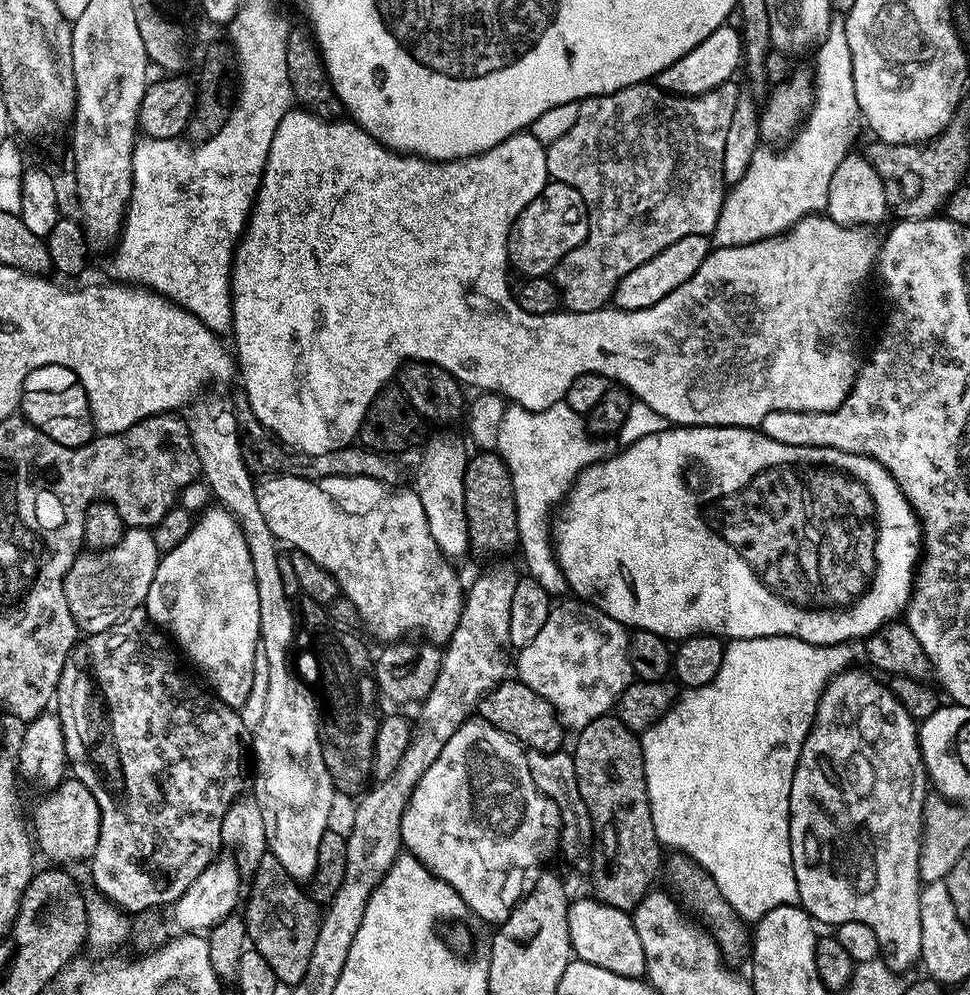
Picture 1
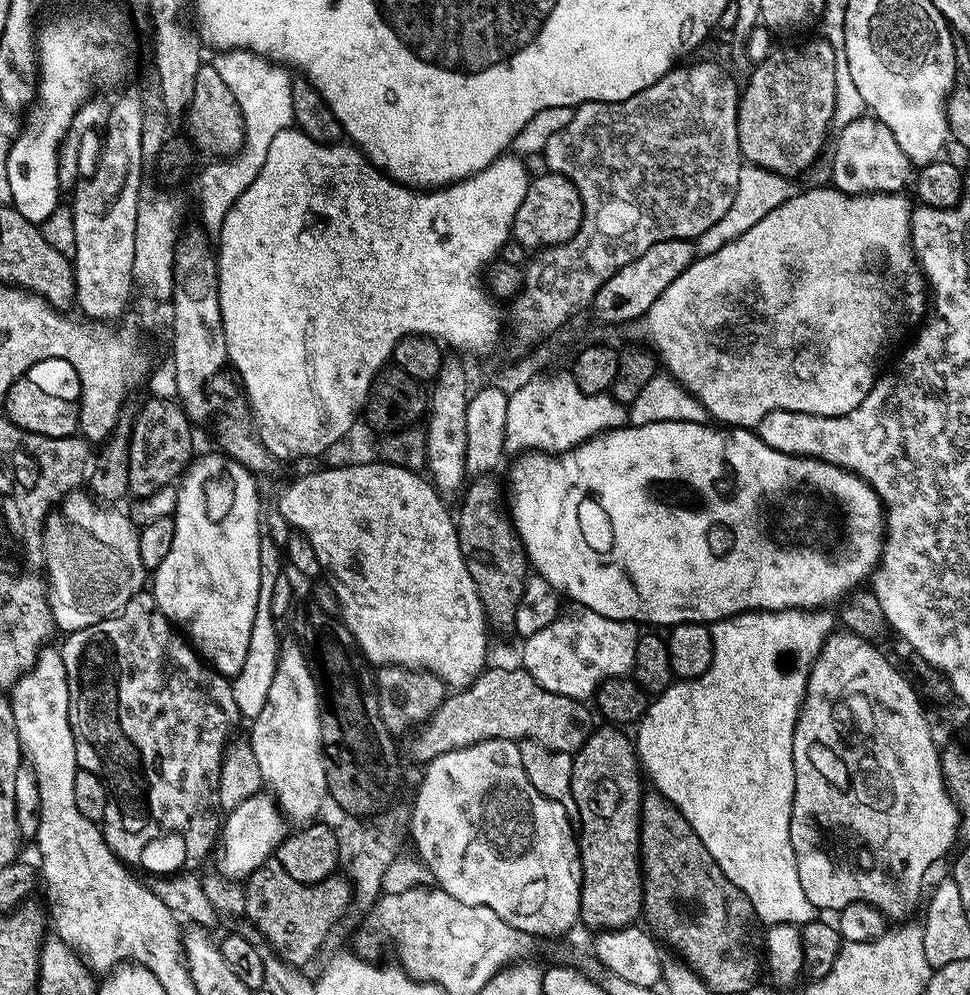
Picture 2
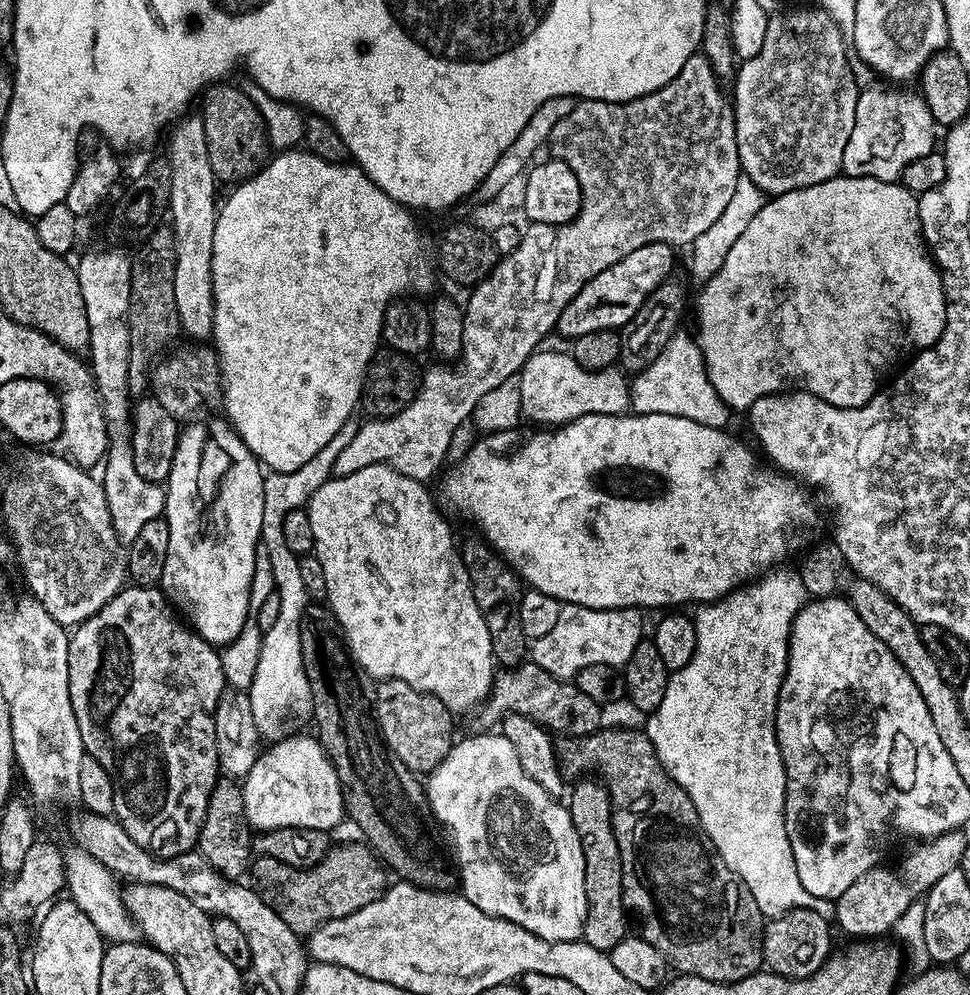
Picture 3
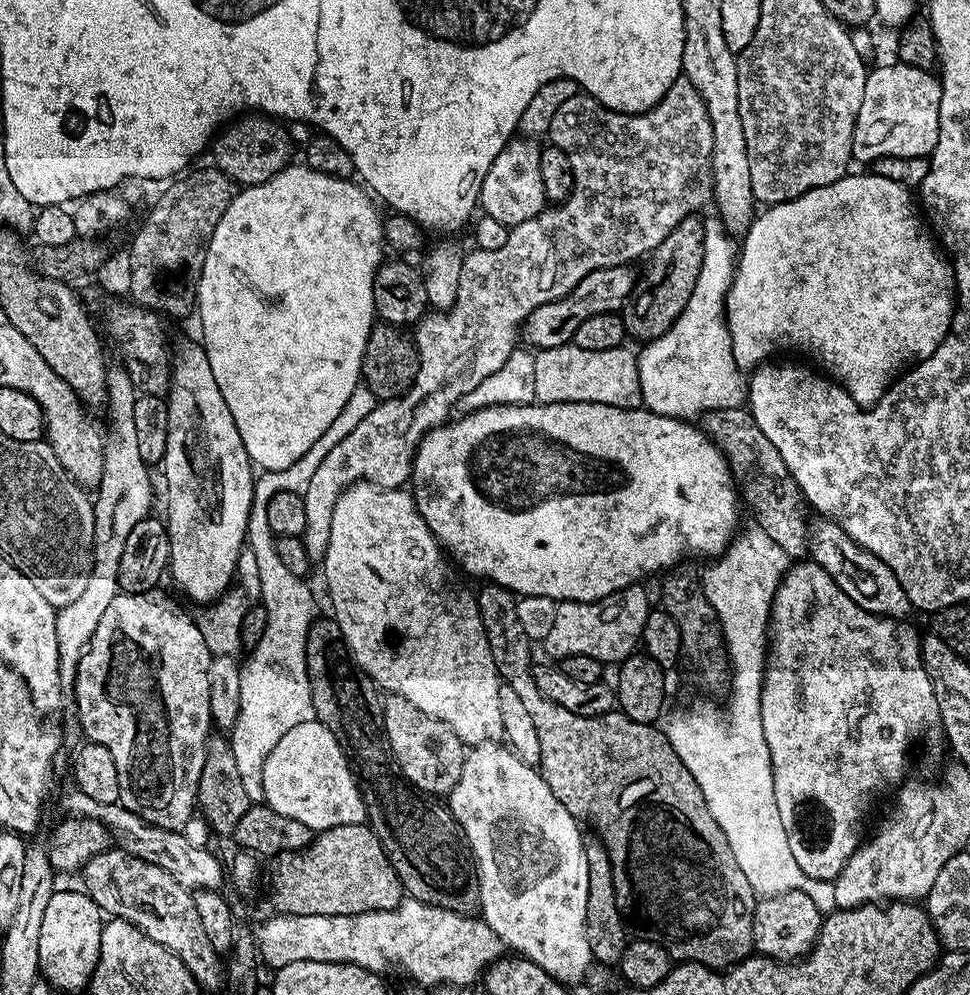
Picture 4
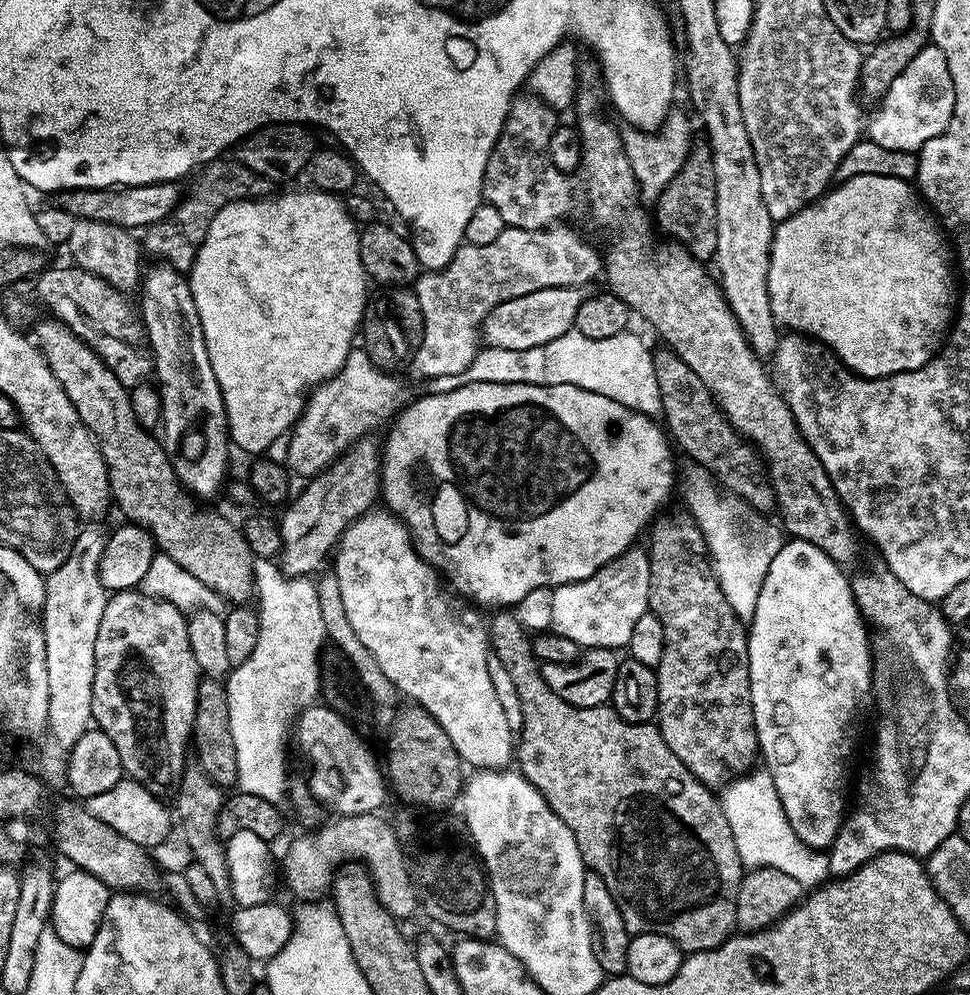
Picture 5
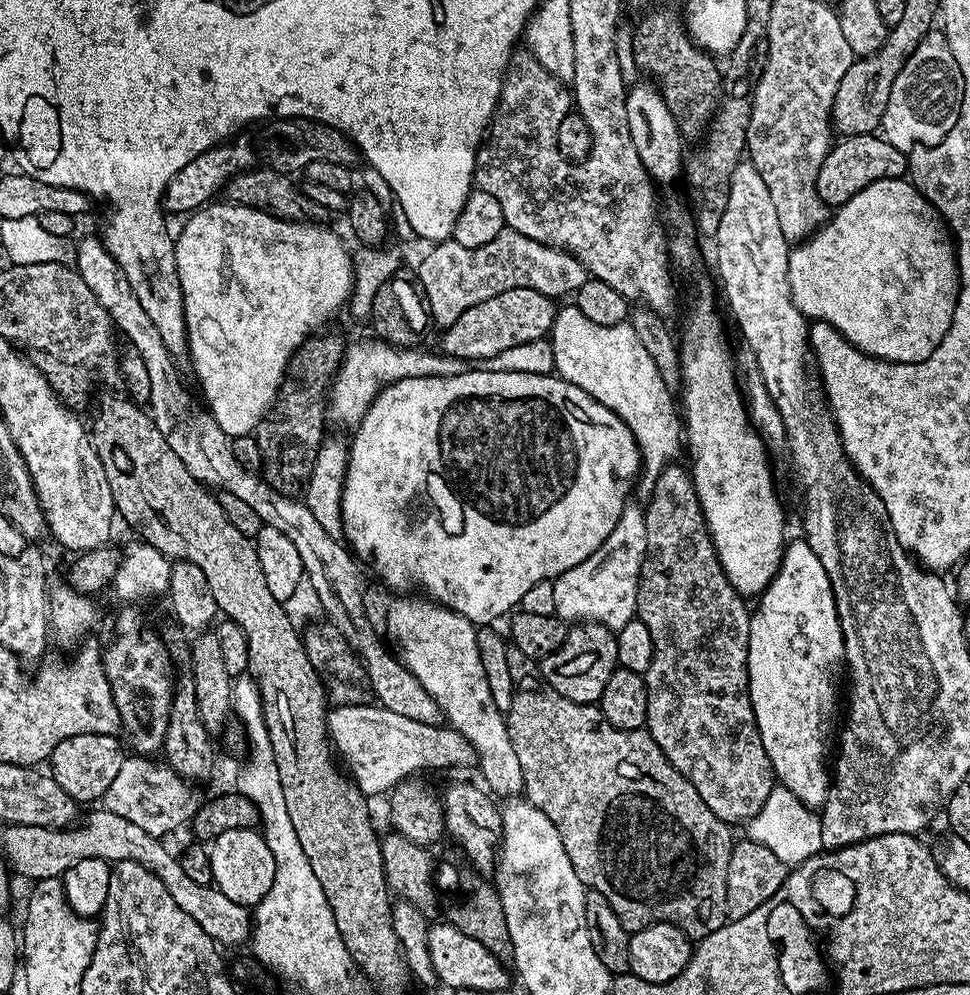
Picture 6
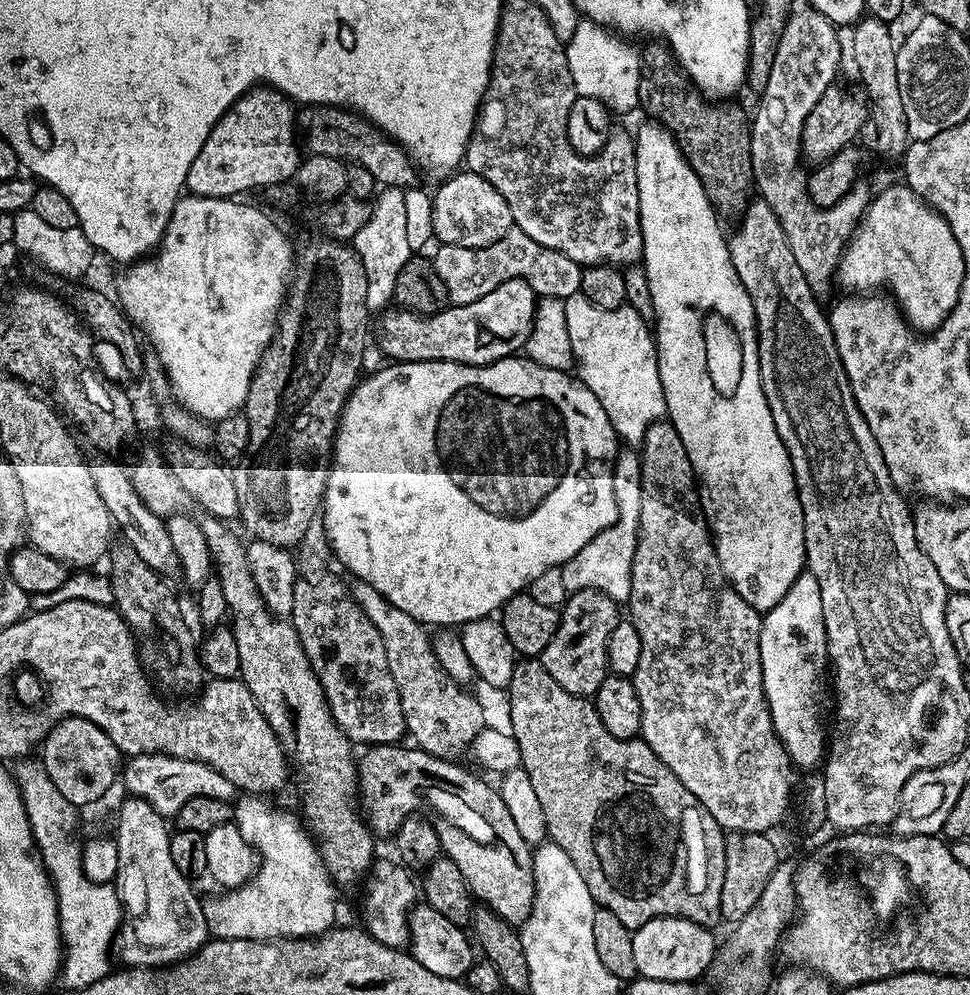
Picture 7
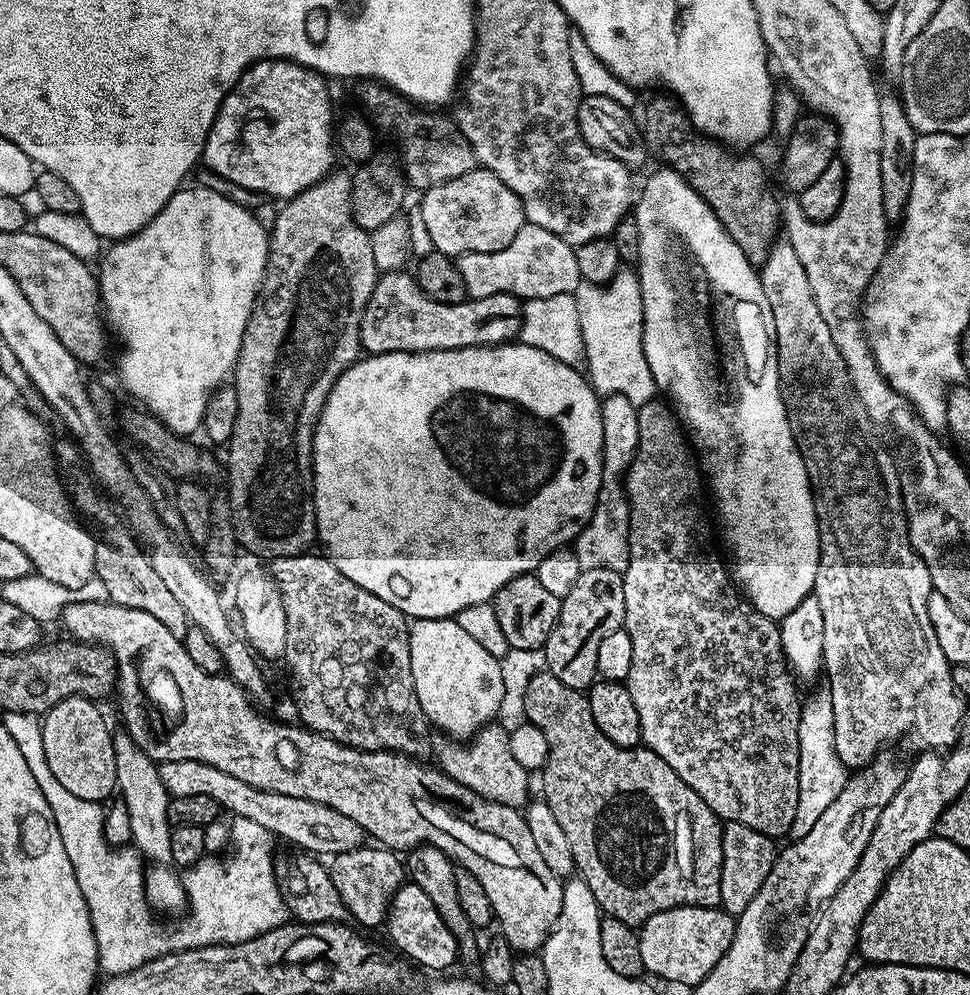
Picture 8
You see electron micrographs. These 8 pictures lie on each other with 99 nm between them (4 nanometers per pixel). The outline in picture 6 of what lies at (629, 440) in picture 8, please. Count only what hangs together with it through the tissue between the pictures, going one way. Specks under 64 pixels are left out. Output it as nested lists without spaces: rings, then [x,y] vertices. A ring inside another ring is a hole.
[[[639,503],[624,505],[618,526],[610,530],[606,542],[578,566],[552,581],[554,610],[565,622],[591,622],[613,630],[626,626],[636,616],[636,599],[642,562],[646,558],[646,518]]]

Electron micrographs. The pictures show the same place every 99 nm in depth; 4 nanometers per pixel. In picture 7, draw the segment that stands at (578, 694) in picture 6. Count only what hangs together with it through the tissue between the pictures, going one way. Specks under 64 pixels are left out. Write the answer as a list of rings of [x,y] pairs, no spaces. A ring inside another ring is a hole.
[[[593,588],[573,592],[562,605],[560,625],[550,638],[550,646],[538,657],[540,665],[566,690],[575,696],[595,697],[598,686],[610,674],[608,643],[618,619],[617,601]]]

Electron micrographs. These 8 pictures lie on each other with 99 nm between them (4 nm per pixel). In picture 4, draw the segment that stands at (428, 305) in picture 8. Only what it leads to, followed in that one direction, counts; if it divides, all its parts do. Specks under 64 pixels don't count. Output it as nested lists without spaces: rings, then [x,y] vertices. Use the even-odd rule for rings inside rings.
[[[619,264],[602,270],[594,270],[594,274],[586,274],[570,294],[552,302],[538,306],[525,318],[518,329],[518,336],[525,340],[525,345],[533,349],[557,348],[563,344],[571,344],[574,330],[590,318],[590,314],[604,314],[606,312],[620,312],[629,303],[630,297],[636,287],[637,273],[632,273],[631,267]]]

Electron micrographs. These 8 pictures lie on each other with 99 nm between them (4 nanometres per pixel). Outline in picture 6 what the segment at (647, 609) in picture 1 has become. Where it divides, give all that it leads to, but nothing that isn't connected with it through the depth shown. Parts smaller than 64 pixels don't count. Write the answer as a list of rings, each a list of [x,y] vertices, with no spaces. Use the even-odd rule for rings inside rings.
[[[467,370],[452,377],[404,378],[402,381],[396,381],[381,390],[377,397],[374,398],[369,409],[366,410],[365,417],[354,428],[354,434],[356,434],[356,437],[350,440],[348,473],[345,475],[344,493],[341,496],[343,539],[346,541],[348,548],[354,553],[357,561],[363,562],[364,564],[365,562],[373,564],[376,567],[377,574],[390,587],[404,588],[407,584],[417,584],[424,591],[421,593],[427,599],[434,600],[444,608],[449,608],[458,614],[462,614],[462,618],[466,618],[471,624],[477,626],[491,625],[493,622],[496,622],[492,620],[498,619],[499,616],[506,615],[505,617],[507,617],[519,605],[520,599],[534,586],[538,586],[538,582],[542,582],[543,580],[553,581],[556,577],[566,574],[566,570],[570,570],[574,566],[586,562],[586,558],[590,558],[590,554],[594,554],[594,550],[598,550],[598,546],[602,546],[602,542],[606,542],[610,530],[614,530],[614,526],[618,526],[618,518],[622,514],[624,505],[629,503],[630,497],[633,495],[634,481],[640,476],[640,466],[642,463],[640,459],[640,448],[636,444],[634,434],[626,426],[626,422],[622,422],[609,408],[602,406],[602,402],[590,398],[590,394],[586,394],[586,390],[582,390],[578,386],[574,386],[570,382],[560,379],[555,374],[484,372],[481,370],[474,370],[473,372],[473,370]]]

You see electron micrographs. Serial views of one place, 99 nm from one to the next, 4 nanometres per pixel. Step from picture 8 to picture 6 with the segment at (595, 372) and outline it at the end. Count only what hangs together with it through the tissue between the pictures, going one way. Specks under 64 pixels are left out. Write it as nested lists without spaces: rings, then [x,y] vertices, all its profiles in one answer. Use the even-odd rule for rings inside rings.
[[[575,303],[557,307],[556,317],[552,323],[550,340],[546,338],[534,339],[519,346],[512,346],[496,354],[494,358],[479,361],[479,369],[484,372],[512,372],[551,375],[553,370],[560,379],[586,390],[590,398],[602,402],[618,419],[626,422],[626,426],[634,434],[636,444],[640,448],[640,477],[634,484],[634,496],[641,505],[647,506],[652,497],[654,482],[658,482],[658,474],[668,468],[682,452],[682,422],[678,412],[672,409],[673,393],[668,391],[655,362],[650,358],[649,351],[638,342],[638,337],[628,322],[618,326],[598,326],[598,322],[590,322],[582,310],[578,310]]]

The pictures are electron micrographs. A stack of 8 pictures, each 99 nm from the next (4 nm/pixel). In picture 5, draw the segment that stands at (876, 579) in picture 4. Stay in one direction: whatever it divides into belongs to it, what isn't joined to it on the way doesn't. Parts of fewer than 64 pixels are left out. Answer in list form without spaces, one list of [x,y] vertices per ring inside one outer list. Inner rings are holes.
[[[644,228],[638,229],[636,236],[618,237],[602,256],[602,272],[605,277],[608,275],[607,287],[610,291],[622,298],[622,302],[626,302],[626,306],[635,315],[637,312],[665,340],[663,343],[694,370],[712,392],[716,403],[733,427],[758,449],[766,465],[767,478],[776,495],[776,508],[785,528],[783,531],[788,531],[789,537],[814,542],[814,546],[818,546],[818,550],[825,552],[833,562],[849,566],[848,564],[855,562],[856,555],[860,552],[861,537],[841,504],[822,462],[818,462],[818,458],[802,438],[790,410],[774,387],[769,369],[760,365],[763,364],[761,357],[752,351],[752,345],[744,337],[744,330],[740,328],[728,300],[718,287],[717,281],[713,277],[711,280],[704,268],[707,267],[701,261],[696,260],[675,242],[668,242],[665,248],[656,252],[656,244]]]

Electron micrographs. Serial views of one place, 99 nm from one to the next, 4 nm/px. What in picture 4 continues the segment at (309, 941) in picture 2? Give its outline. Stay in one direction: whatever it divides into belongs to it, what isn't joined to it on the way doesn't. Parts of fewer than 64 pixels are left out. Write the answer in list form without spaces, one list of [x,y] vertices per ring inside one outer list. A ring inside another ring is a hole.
[[[367,823],[358,825],[334,826],[333,829],[315,833],[311,844],[308,844],[302,850],[297,852],[283,852],[278,854],[272,861],[272,869],[268,872],[268,888],[272,891],[272,904],[277,913],[285,916],[305,916],[306,914],[322,914],[323,916],[357,916],[363,912],[377,912],[378,910],[390,910],[398,906],[401,900],[405,899],[406,893],[394,866],[390,866],[390,858],[386,858],[386,850],[382,848],[382,842],[374,834],[374,830]]]

